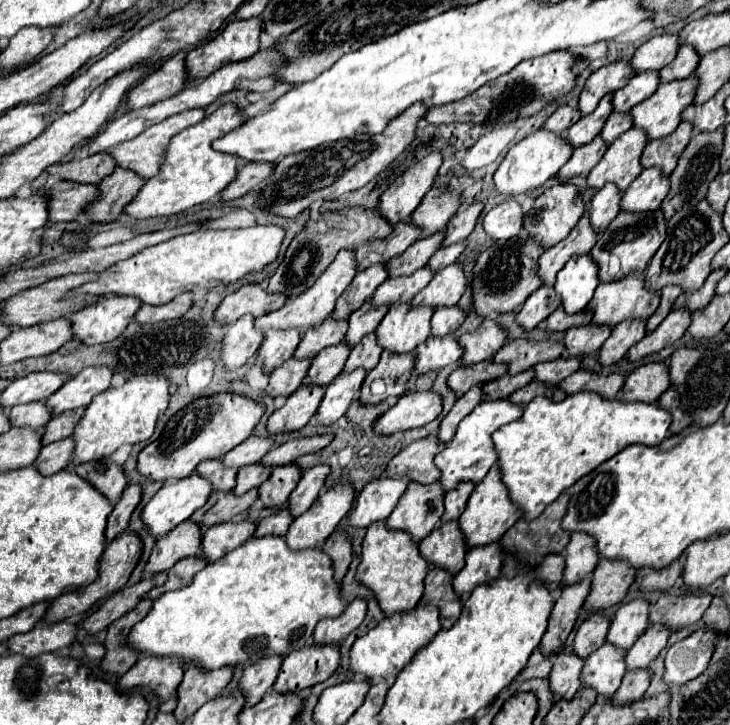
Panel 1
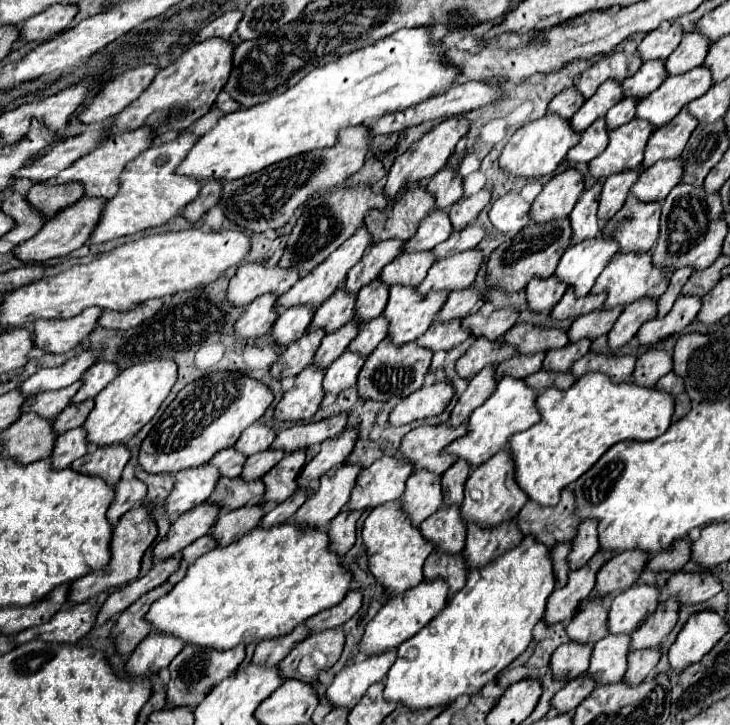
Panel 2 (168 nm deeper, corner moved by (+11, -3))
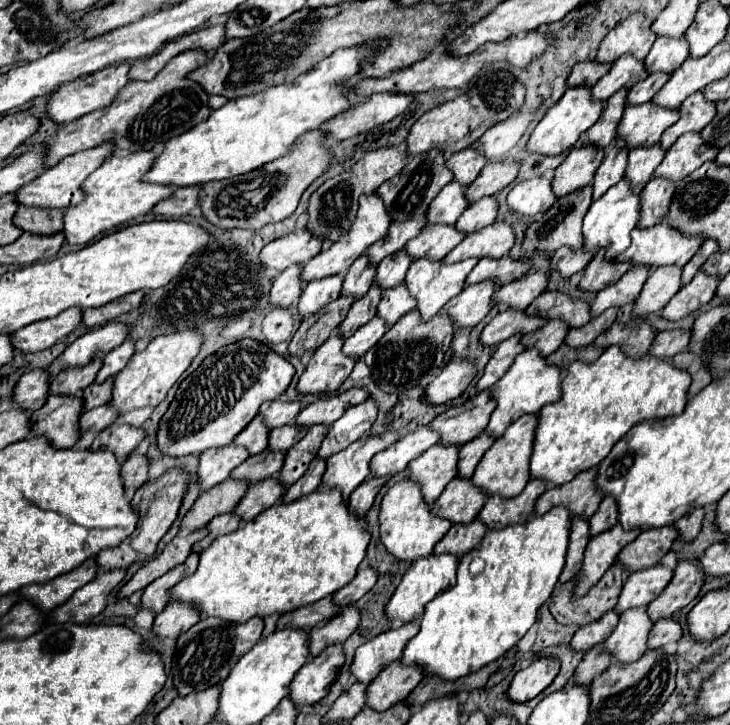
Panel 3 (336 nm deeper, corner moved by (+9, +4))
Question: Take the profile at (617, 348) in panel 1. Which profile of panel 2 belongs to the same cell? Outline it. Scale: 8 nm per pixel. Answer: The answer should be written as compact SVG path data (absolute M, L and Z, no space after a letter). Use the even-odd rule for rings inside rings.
M645 297L645 299L637 299L637 303L627 305L625 311L621 313L621 317L617 319L615 327L609 331L611 351L629 343L637 335L641 325L651 321L653 317L657 317L657 301L655 299Z

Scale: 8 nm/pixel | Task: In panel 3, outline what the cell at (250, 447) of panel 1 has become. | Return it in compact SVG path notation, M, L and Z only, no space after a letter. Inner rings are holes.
M271 400L271 402L265 402L261 408L259 408L259 416L263 418L263 424L273 430L273 428L279 428L279 426L285 426L285 424L291 424L295 422L295 416L299 414L301 410L301 404L299 400L295 402L285 402L285 400Z

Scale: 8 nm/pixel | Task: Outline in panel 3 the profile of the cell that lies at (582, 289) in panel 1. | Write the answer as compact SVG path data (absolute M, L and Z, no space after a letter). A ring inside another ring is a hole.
M621 180L619 184L611 186L609 192L605 196L601 196L599 200L595 200L583 220L583 238L585 238L585 248L593 250L593 252L607 252L607 260L613 260L615 256L619 256L621 252L625 252L629 248L629 234L635 228L639 218L639 196L633 194L629 190L627 180Z

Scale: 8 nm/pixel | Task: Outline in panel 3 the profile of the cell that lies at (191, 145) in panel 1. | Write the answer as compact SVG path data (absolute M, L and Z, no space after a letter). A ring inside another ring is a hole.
M149 150L149 152L117 154L117 156L111 156L111 160L105 160L103 166L99 166L83 184L87 198L75 208L69 208L65 212L65 218L63 218L65 240L69 244L89 244L105 230L111 230L119 224L131 222L137 216L151 212L155 204L159 204L169 194L173 194L175 188L163 188L161 184L143 184L143 172L151 168L155 156L157 154Z

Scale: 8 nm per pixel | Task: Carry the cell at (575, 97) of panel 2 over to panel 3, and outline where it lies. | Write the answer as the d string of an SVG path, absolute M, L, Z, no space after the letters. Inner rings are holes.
M593 60L579 62L579 64L573 66L573 70L567 78L567 88L575 88L575 86L591 88L609 72L609 68L611 68L611 64L597 64Z

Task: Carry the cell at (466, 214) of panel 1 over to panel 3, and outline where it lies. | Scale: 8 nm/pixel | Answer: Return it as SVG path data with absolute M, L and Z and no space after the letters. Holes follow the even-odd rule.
M489 162L481 174L475 178L475 182L471 182L465 190L465 198L469 204L485 198L485 196L493 196L495 192L503 190L507 184L511 184L517 176L519 166L517 164L503 164L503 162Z

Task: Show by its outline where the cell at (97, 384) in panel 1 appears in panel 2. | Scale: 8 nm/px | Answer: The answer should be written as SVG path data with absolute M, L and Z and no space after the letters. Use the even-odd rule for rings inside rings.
M99 361L93 365L93 369L89 369L83 377L83 387L77 391L77 395L73 397L71 403L81 403L85 399L91 399L95 395L99 395L99 391L111 383L117 375L121 373L117 363L109 363L109 361Z

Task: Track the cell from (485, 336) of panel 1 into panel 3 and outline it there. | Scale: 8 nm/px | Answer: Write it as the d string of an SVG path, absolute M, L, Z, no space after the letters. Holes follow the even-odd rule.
M535 272L497 288L493 302L495 306L503 304L505 308L511 310L525 310L545 290L545 286L547 286L547 274Z

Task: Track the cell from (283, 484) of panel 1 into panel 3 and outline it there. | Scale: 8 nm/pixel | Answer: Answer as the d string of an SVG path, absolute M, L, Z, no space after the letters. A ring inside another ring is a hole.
M311 426L305 434L305 438L301 438L295 446L291 446L285 454L285 462L283 462L283 468L279 472L279 482L283 486L291 486L295 484L303 474L305 470L309 468L311 460L315 458L319 446L321 446L321 440L325 438L329 426Z

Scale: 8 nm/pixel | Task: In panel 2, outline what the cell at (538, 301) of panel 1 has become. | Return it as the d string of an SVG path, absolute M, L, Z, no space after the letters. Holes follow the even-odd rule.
M555 275L547 279L533 277L525 291L527 291L527 301L531 311L541 313L541 311L551 311L559 303L563 293L567 291L567 283L559 281Z

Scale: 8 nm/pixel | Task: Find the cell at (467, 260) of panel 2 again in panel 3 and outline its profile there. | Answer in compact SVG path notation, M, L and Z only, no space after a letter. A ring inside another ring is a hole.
M495 222L481 232L467 234L459 246L455 246L445 258L445 264L455 264L459 260L467 260L471 256L491 256L493 260L505 256L515 242L515 234L507 222Z

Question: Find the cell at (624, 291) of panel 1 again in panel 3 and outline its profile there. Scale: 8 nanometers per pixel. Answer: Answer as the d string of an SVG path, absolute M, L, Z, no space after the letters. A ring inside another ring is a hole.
M661 222L653 228L645 230L633 230L631 232L631 246L617 256L619 262L631 262L631 266L647 266L647 268L659 268L659 266L677 266L683 268L691 256L699 250L701 238L693 236L687 238L673 230L669 224Z

